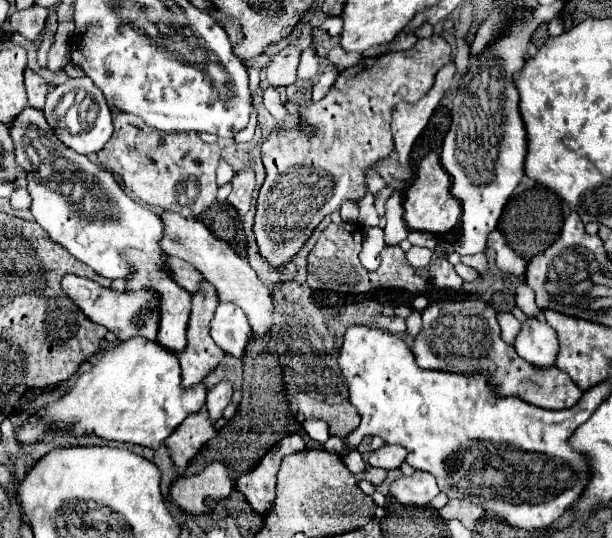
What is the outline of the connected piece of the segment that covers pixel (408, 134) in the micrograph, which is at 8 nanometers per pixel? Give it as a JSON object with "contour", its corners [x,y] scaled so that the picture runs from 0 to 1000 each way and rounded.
{"contour":[[[730,119],[721,126],[721,134],[711,145],[708,164],[698,171],[694,182],[688,182],[678,193],[652,190],[642,201],[642,227],[639,245],[645,257],[645,279],[652,286],[652,301],[658,309],[668,309],[668,286],[681,260],[681,253],[698,234],[708,204],[717,197],[717,186],[724,182],[727,167],[737,160],[737,149],[743,141],[743,119]]]}

